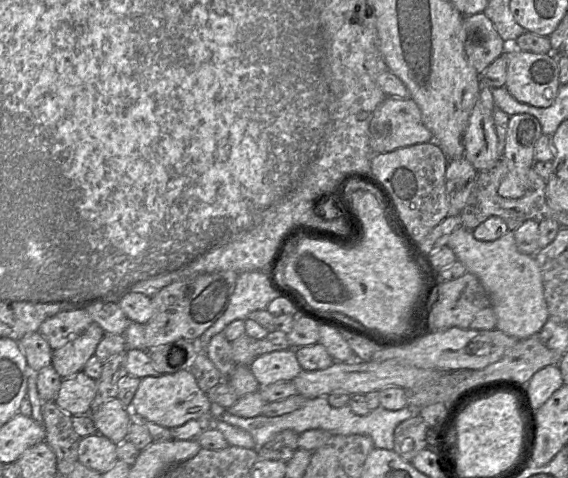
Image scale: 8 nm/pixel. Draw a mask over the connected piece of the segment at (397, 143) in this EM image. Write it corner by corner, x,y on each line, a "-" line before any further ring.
387,96
376,109
370,124
372,154
387,153
401,147
430,141
434,141
433,135
424,125
420,108
412,99

